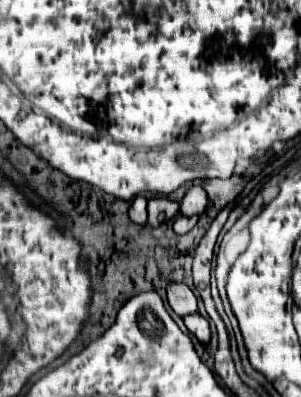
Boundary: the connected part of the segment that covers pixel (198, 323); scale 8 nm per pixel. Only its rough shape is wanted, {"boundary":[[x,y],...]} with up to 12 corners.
{"boundary":[[200,313],[184,315],[188,331],[202,343],[210,341],[210,327]]}

